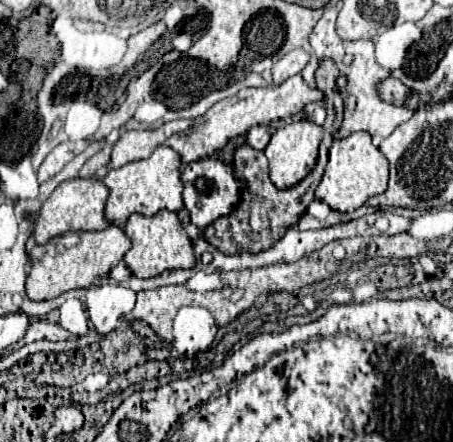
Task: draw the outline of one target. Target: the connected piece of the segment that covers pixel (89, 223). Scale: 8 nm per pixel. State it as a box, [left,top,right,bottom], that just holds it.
[35,179,111,245]

